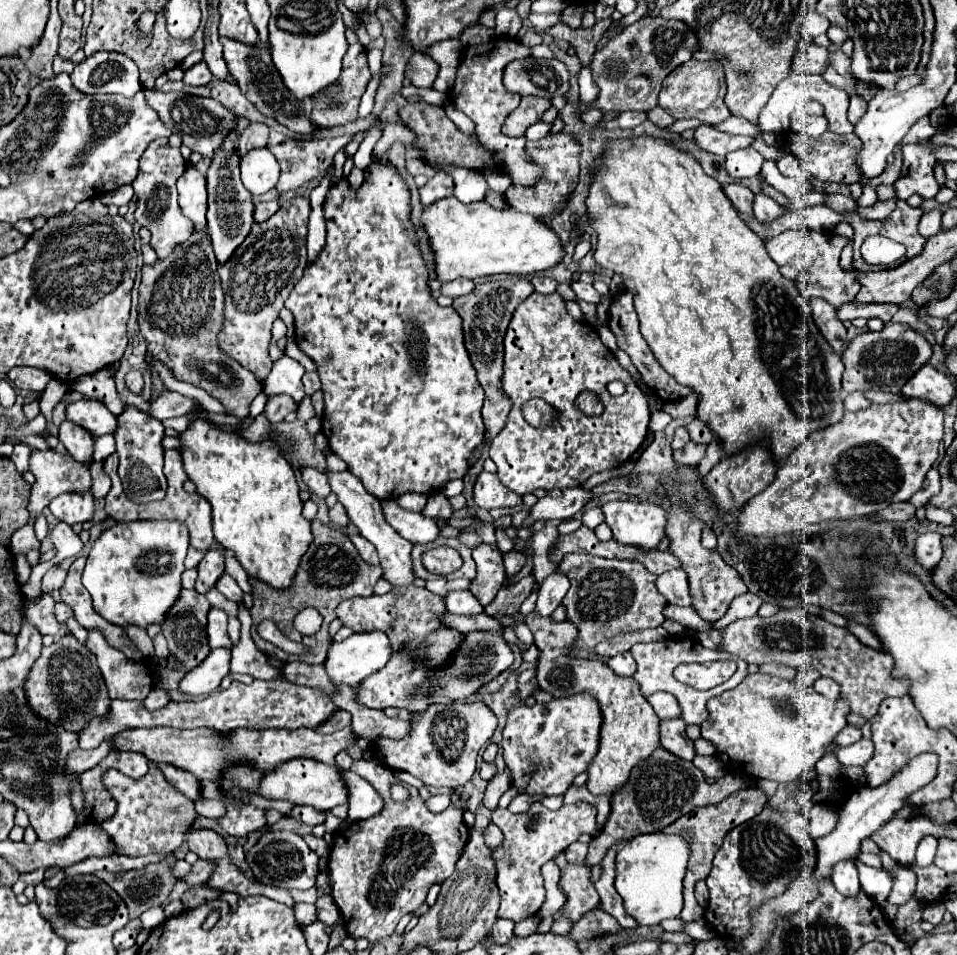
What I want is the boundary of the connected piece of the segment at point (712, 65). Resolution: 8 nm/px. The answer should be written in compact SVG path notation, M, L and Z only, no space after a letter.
M691 59L685 65L679 65L675 71L671 71L665 77L663 89L661 89L657 101L675 119L697 117L703 123L717 125L731 115L727 105L725 105L725 77L723 77L723 67L719 65L719 61L695 61L695 59Z

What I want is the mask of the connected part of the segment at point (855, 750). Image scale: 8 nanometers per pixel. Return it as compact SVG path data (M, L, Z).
M859 739L853 745L839 747L835 741L831 741L829 745L825 745L825 753L833 753L843 765L865 765L865 761L869 761L869 757L873 755L873 743L871 739Z

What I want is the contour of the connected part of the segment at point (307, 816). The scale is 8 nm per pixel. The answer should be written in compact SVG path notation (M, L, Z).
M293 807L293 811L287 817L293 817L293 819L297 819L303 825L309 825L309 827L321 825L325 821L325 813L317 811L317 809L311 809L311 807Z

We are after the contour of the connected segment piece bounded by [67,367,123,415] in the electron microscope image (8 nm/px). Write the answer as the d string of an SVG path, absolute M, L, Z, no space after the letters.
M103 367L95 373L89 373L89 375L81 375L77 377L75 381L67 381L67 385L87 397L95 397L95 399L101 399L109 411L113 415L121 413L123 409L123 401L119 399L117 395L117 389L115 389L115 373L113 373L113 367Z

